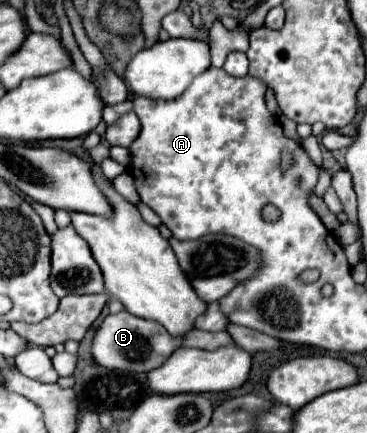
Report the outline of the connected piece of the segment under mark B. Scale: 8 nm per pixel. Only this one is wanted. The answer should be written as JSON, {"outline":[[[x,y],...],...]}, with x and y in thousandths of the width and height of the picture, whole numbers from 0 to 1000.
{"outline":[[[332,716],[322,725],[300,725],[278,739],[272,758],[251,785],[251,822],[256,836],[300,850],[300,855],[338,855],[338,859],[409,859],[441,845],[463,818],[496,799],[490,781],[469,781],[436,748],[392,734],[371,734],[354,721]]]}

